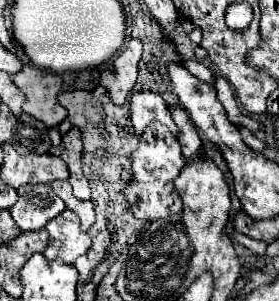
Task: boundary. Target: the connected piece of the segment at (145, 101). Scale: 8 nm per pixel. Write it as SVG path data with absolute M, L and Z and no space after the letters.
M137 92L131 96L129 110L131 110L131 124L135 128L135 136L141 136L151 122L161 122L171 130L173 136L179 136L179 128L175 126L169 106L161 96L153 92Z

